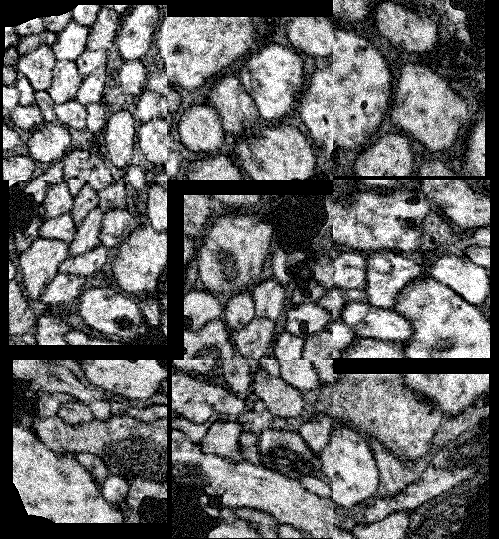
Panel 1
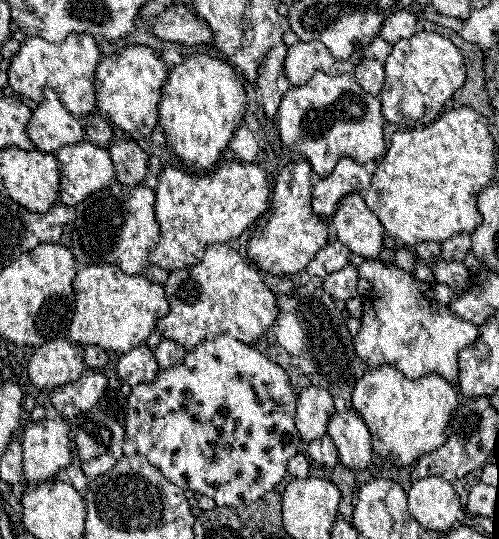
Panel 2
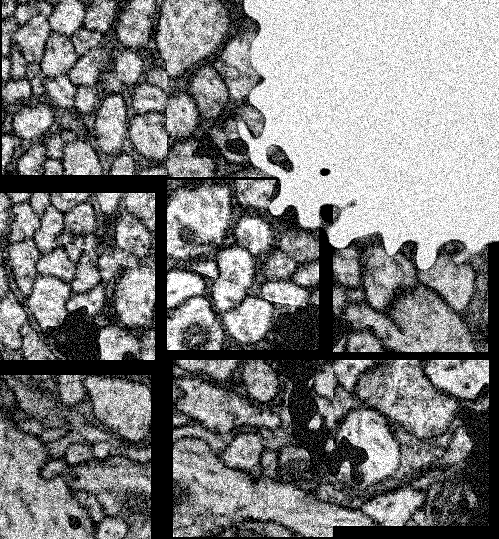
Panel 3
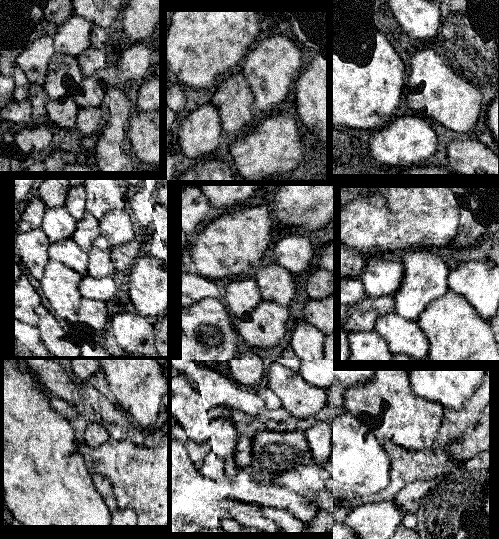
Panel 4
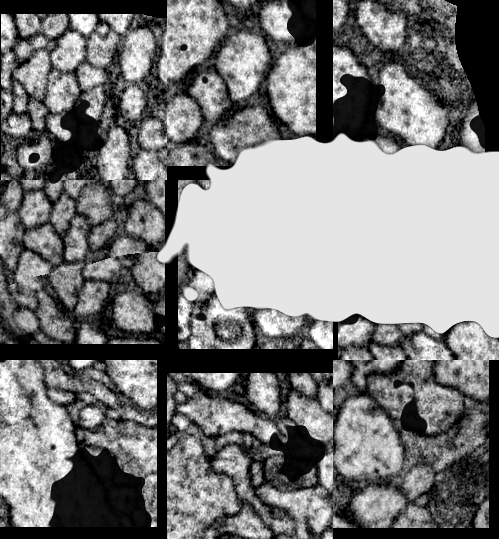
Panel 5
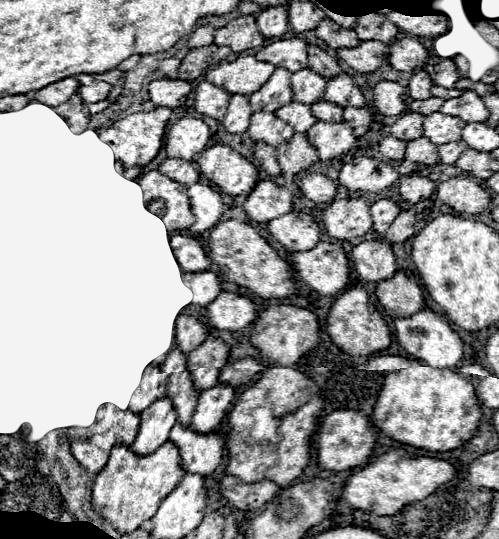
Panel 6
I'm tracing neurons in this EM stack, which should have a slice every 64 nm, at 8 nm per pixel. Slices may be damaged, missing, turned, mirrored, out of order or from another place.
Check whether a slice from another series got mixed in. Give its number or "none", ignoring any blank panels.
2

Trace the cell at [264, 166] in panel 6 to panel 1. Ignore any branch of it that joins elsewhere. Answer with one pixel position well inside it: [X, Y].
[113, 223]

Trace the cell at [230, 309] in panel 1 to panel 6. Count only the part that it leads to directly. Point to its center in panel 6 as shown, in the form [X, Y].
[191, 255]

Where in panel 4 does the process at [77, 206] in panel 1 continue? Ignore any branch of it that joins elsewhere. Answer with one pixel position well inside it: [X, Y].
[87, 228]

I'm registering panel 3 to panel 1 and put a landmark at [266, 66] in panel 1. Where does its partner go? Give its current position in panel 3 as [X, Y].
[235, 53]

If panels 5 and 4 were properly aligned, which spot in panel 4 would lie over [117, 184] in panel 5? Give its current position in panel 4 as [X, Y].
[142, 213]

